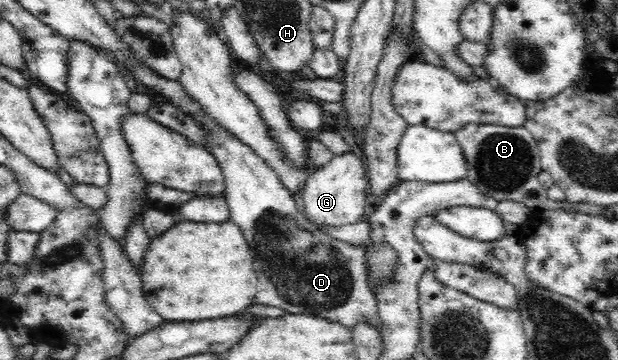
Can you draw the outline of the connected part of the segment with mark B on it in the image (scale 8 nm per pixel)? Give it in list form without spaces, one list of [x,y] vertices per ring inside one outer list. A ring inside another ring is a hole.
[[[469,122],[469,124],[465,124],[465,126],[461,126],[459,130],[456,130],[454,135],[457,137],[467,161],[466,179],[472,182],[479,189],[479,192],[501,201],[515,200],[516,202],[523,202],[525,206],[533,211],[538,209],[571,209],[569,202],[552,201],[547,197],[546,189],[541,186],[539,179],[537,179],[537,175],[542,171],[537,141],[533,139],[531,133],[523,125],[499,126],[498,124]]]

